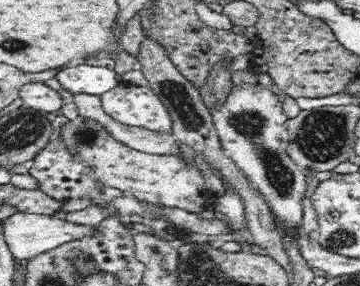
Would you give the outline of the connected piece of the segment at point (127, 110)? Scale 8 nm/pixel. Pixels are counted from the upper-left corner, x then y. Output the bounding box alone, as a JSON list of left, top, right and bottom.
[100,84,172,132]

